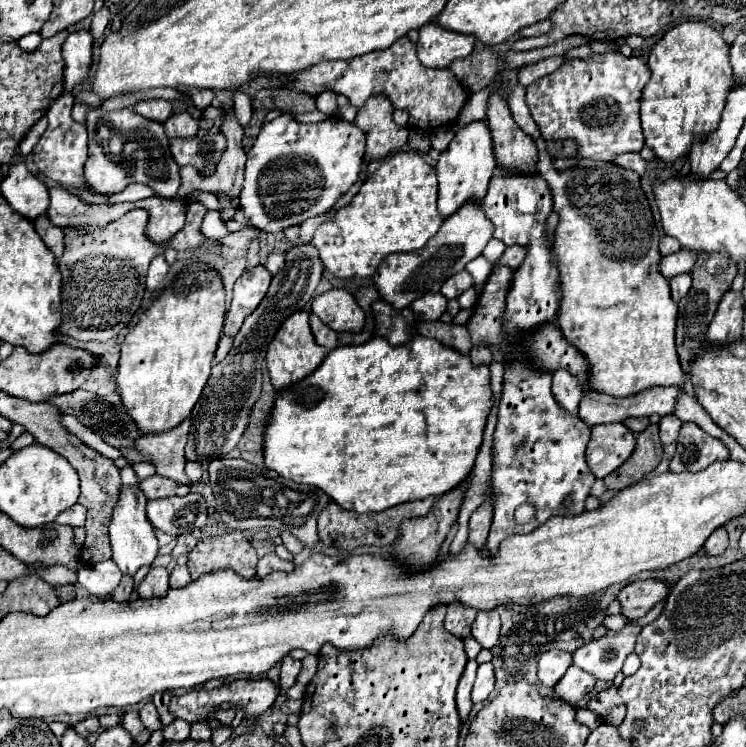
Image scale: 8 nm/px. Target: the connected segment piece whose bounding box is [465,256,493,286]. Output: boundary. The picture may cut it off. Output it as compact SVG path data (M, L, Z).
M477 256L475 260L471 260L467 266L465 266L465 270L473 276L473 280L475 280L475 286L479 286L479 284L483 284L487 278L489 278L489 274L491 274L491 264L483 258L483 256Z

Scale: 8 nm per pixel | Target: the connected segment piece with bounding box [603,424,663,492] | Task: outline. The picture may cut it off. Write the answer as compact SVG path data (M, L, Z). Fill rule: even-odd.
M651 424L647 430L637 434L637 448L631 454L631 458L603 480L607 490L615 492L653 472L661 462L661 454L663 446L659 442L659 426Z

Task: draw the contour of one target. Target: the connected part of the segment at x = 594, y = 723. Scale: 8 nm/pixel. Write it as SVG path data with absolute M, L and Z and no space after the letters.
M577 710L577 720L587 724L591 730L595 730L601 724L601 718L595 712L591 712L591 710Z

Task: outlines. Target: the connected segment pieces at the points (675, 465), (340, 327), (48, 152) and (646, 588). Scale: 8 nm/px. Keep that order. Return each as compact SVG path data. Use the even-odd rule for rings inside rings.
M683 422L677 438L677 452L671 460L671 472L679 472L679 468L699 472L725 458L729 458L729 450L719 438L707 436L707 432L703 432L695 422Z
M333 288L317 296L311 308L335 332L361 332L365 326L365 312L345 290Z
M63 94L49 110L49 126L45 134L39 138L37 146L33 148L33 162L37 164L39 172L47 178L51 178L57 184L63 186L75 186L81 190L89 188L83 184L83 164L87 160L87 130L85 124L79 124L71 118L71 106L73 106L73 94Z
M637 580L627 584L619 594L617 602L621 604L621 614L627 620L637 620L645 616L659 600L667 598L669 584L659 580Z

